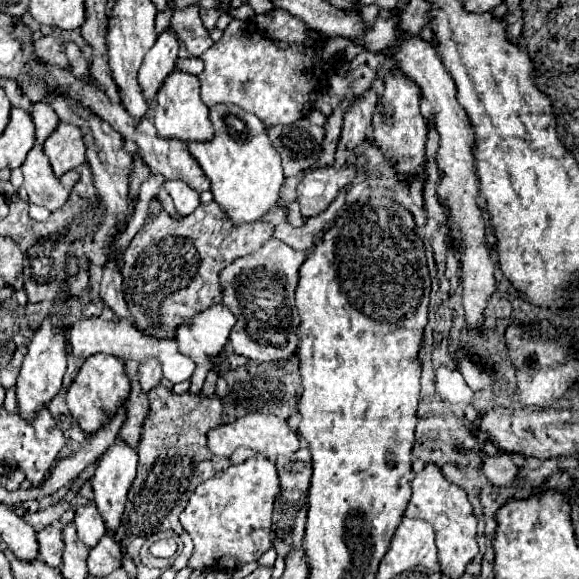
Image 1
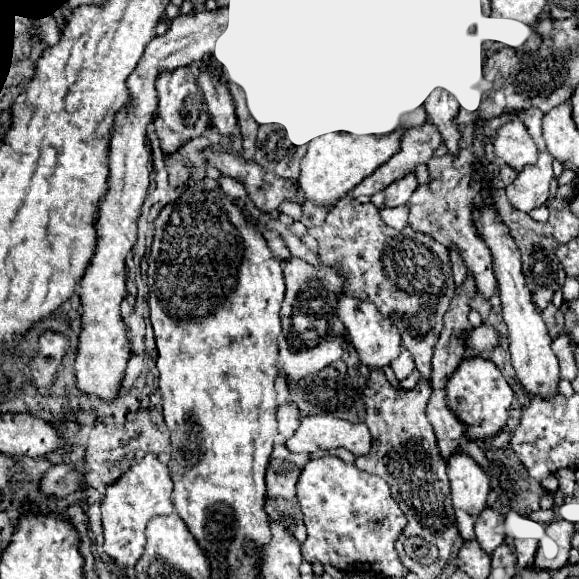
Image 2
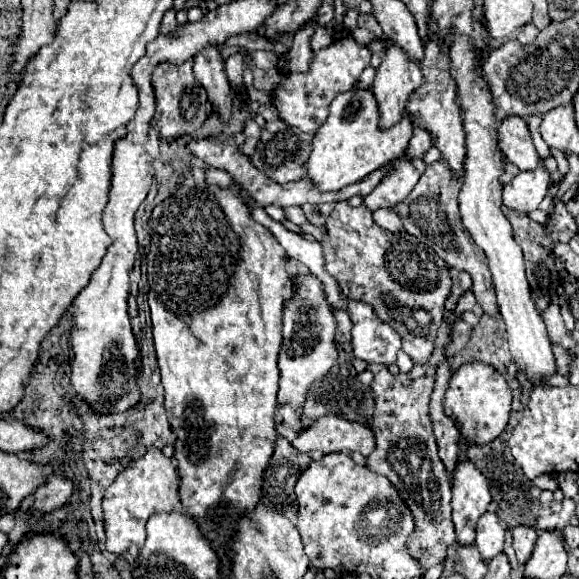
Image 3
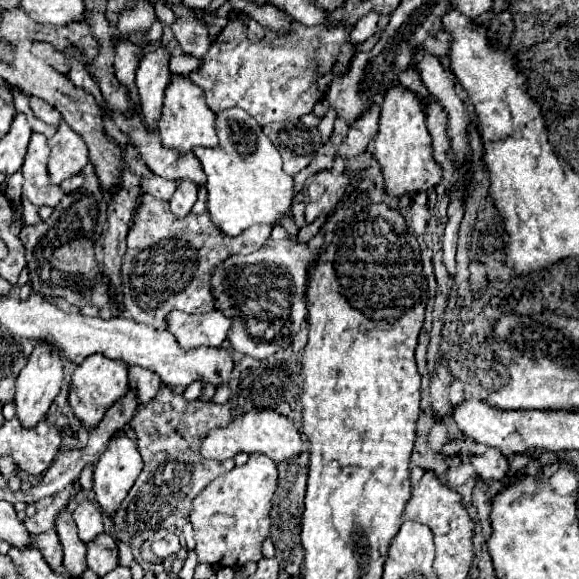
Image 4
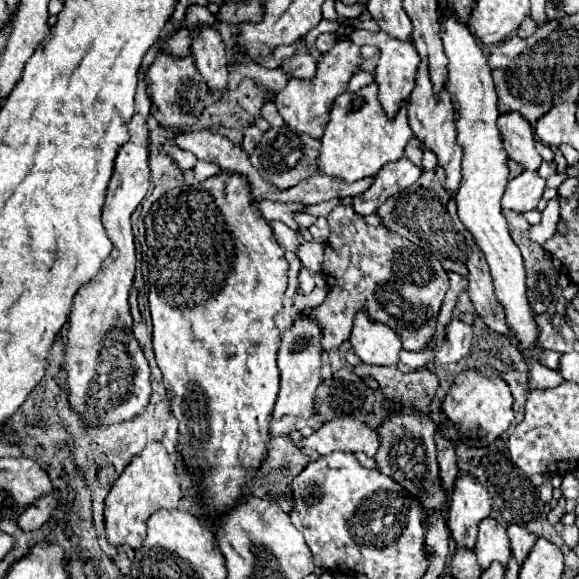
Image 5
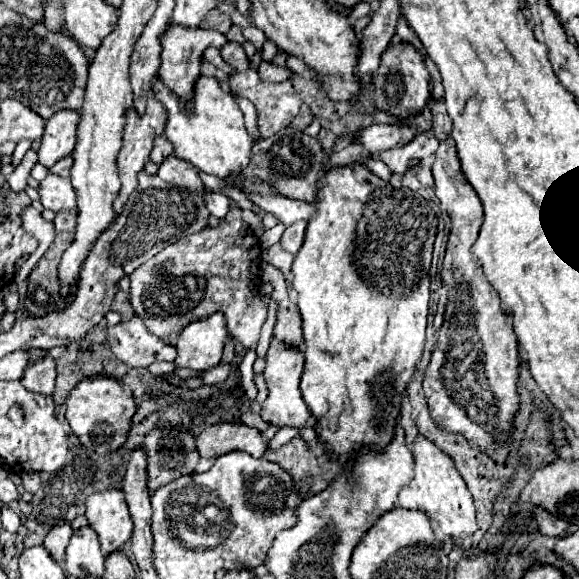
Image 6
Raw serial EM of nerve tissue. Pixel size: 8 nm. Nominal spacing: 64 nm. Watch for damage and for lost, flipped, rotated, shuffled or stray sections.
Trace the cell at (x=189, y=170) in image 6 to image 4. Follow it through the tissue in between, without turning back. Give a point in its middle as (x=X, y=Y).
(x=185, y=197)

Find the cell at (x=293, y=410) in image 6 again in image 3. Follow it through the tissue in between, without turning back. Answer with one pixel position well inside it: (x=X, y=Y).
(x=307, y=351)

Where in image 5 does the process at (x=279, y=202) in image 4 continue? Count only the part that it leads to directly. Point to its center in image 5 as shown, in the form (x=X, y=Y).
(x=359, y=140)

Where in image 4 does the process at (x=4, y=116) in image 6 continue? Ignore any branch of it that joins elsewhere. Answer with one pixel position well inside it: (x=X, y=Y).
(x=7, y=157)

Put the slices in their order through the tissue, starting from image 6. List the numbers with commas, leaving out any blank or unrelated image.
6, 5, 3, 2, 1, 4

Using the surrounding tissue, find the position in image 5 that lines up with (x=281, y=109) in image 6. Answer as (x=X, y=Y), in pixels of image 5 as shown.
(x=297, y=109)

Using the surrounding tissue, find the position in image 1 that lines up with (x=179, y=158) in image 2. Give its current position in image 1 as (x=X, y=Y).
(x=399, y=158)

